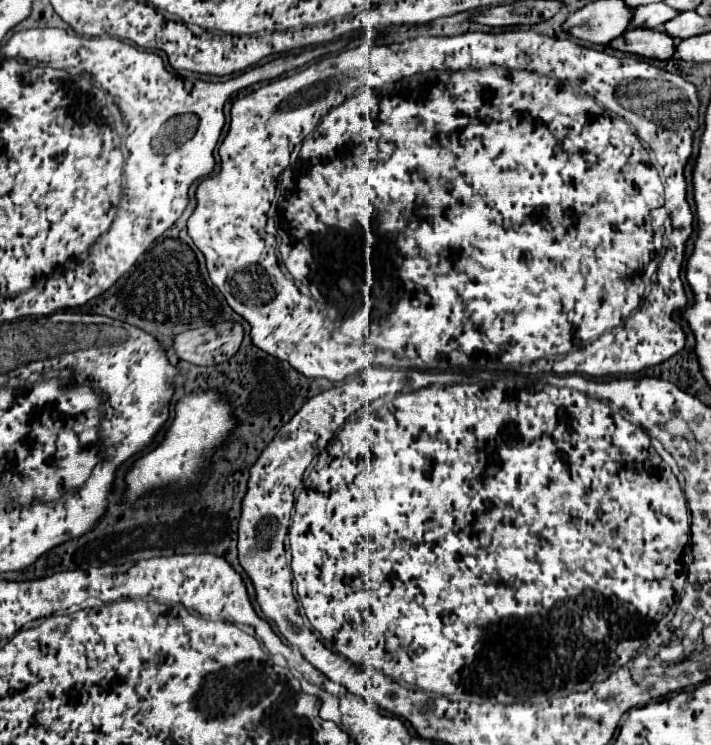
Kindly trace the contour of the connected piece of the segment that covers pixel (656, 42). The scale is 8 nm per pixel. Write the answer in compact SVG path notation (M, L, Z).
M628 28L620 38L610 42L610 48L646 56L650 60L668 60L676 50L676 42L666 32L648 28Z

